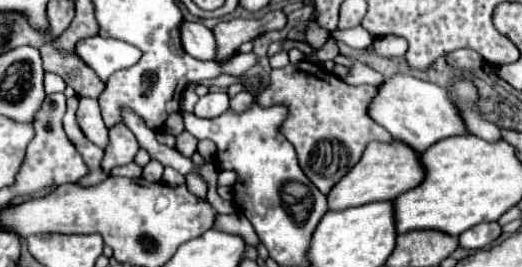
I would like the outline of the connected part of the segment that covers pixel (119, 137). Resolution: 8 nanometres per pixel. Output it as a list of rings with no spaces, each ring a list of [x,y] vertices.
[[[124,123],[110,127],[108,129],[108,147],[104,149],[104,159],[102,159],[102,169],[106,173],[110,173],[114,167],[132,163],[138,147],[140,145],[138,145],[134,133]]]

